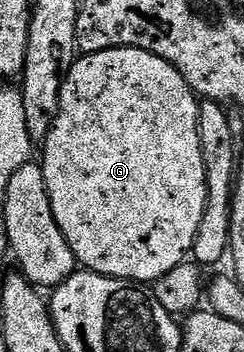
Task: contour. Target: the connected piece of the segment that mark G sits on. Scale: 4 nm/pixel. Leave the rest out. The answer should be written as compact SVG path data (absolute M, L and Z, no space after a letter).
M118 47L98 51L92 55L80 54L69 69L69 73L63 76L57 121L53 121L53 129L49 129L46 139L41 144L43 150L41 166L45 173L45 189L49 193L49 205L53 205L53 217L61 233L65 233L69 249L73 249L76 260L86 270L107 275L111 279L130 279L132 283L151 285L155 280L165 277L169 269L177 269L177 265L181 265L191 255L197 229L201 229L201 217L205 217L207 208L207 174L205 157L201 153L199 105L200 100L185 81L185 77L181 77L181 73L177 73L177 69L169 65L169 61L145 49Z

